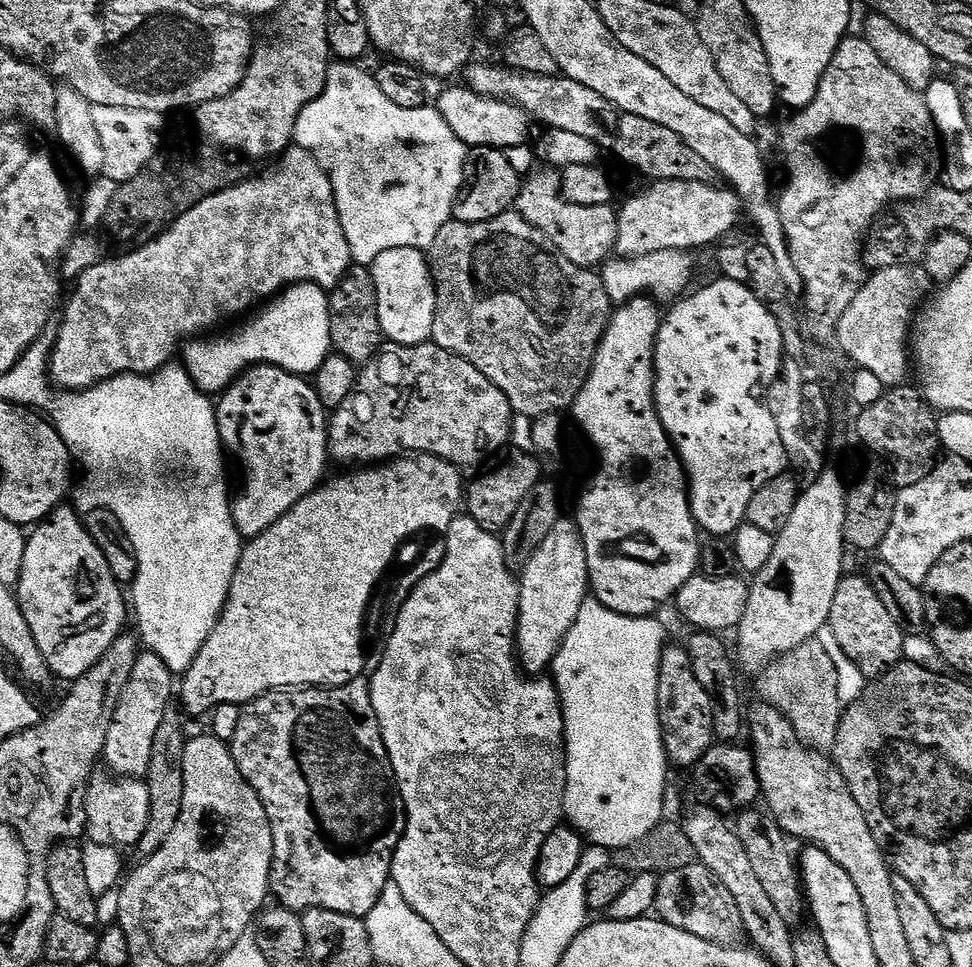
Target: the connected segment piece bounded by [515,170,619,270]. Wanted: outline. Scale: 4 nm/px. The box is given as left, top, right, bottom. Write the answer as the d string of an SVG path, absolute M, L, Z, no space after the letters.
M552 170L543 171L537 171L531 177L533 180L521 187L515 211L524 216L530 226L542 230L542 234L546 234L546 238L550 238L557 250L570 258L570 262L583 268L599 269L616 251L619 224L617 209L612 204L576 205L565 195L557 173Z

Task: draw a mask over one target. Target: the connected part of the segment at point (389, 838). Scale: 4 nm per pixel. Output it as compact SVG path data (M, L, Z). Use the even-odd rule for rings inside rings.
M367 675L359 676L337 688L294 688L265 692L250 703L243 705L238 718L238 730L234 730L234 738L230 742L234 762L238 762L238 770L242 770L242 778L250 782L250 786L258 794L266 814L270 818L272 837L274 838L274 854L272 855L272 873L270 889L273 897L277 896L279 907L289 908L292 912L305 913L311 908L334 910L338 914L350 914L366 918L370 910L382 898L382 890L392 878L392 859L396 853L398 842L406 830L408 815L404 809L404 800L396 787L396 775L388 757L386 746L382 742L382 730L378 726L378 714L374 714L372 686Z

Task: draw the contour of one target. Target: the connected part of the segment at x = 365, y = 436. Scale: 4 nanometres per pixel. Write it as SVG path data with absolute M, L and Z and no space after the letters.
M431 342L409 348L405 344L389 343L376 359L359 369L350 398L331 413L330 456L335 463L337 460L340 464L352 464L348 466L376 466L401 454L431 454L453 464L461 473L476 474L499 448L509 447L513 417L506 394L486 374L466 362L466 358L458 358Z

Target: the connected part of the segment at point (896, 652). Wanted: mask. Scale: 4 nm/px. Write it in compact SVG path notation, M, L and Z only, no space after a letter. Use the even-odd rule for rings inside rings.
M848 574L841 579L838 594L834 594L834 606L830 606L828 624L833 628L846 658L854 662L867 678L889 672L895 664L900 663L904 655L906 634L894 622L893 615L872 588L870 580L863 575Z

